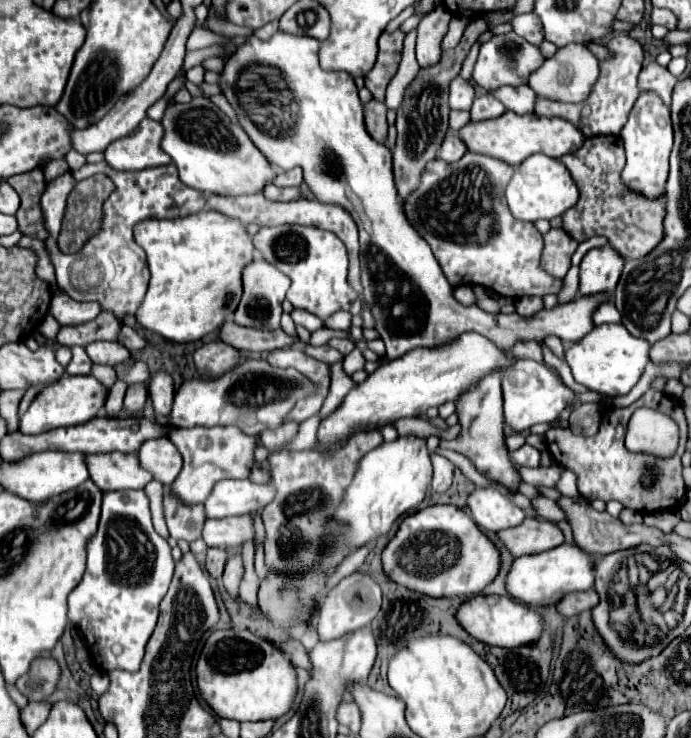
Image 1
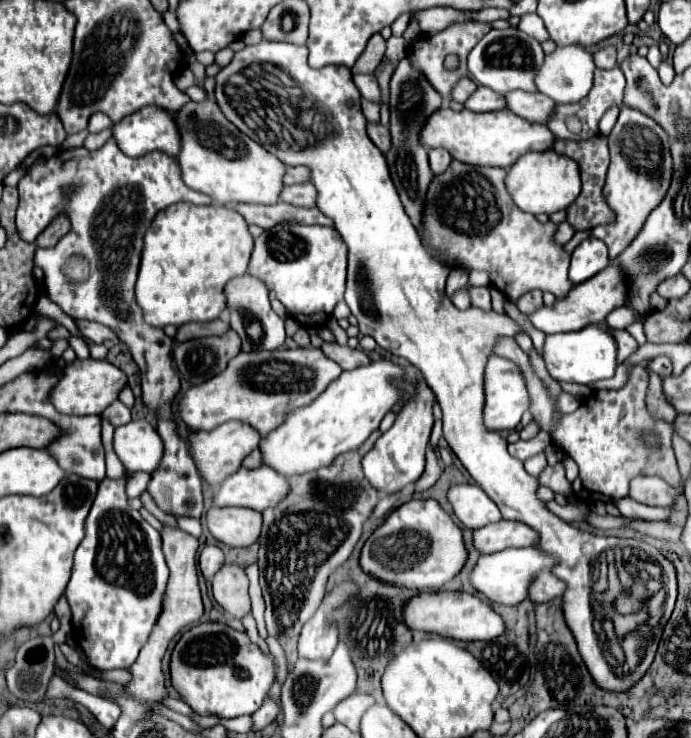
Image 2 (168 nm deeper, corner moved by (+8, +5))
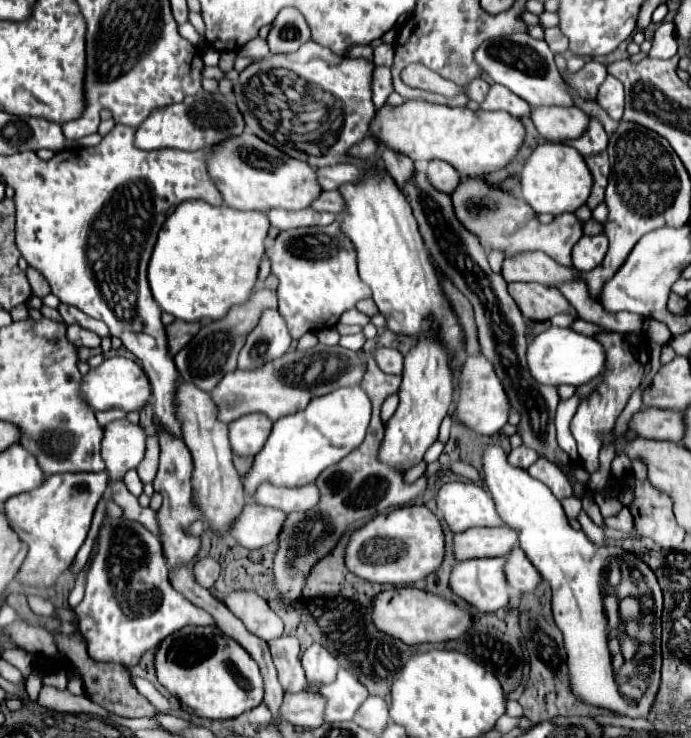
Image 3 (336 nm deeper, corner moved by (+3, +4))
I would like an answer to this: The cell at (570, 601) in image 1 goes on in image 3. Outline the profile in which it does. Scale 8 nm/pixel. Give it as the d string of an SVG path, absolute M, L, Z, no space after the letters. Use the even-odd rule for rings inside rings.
M513 548L507 554L505 562L505 578L513 592L529 592L541 582L541 574L529 562L521 548Z

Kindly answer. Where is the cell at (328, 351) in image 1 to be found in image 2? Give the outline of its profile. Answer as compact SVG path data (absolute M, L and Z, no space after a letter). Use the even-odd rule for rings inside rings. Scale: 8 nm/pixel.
M322 343L322 351L328 359L338 363L342 369L356 369L356 367L362 367L364 363L370 363L368 355L362 349L342 347L338 343ZM362 353L364 353L364 361L362 361Z

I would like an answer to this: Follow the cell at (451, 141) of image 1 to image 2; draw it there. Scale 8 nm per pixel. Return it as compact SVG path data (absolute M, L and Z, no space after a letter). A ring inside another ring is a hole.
M436 147L436 149L430 149L430 167L432 167L432 171L434 173L438 173L438 171L444 171L448 165L450 165L450 161L452 161L452 157L450 157L450 153L444 149L444 147Z

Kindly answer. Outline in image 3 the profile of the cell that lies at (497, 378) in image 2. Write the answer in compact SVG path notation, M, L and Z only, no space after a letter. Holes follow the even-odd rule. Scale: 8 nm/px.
M467 356L461 366L461 382L459 382L459 396L453 404L453 418L467 430L481 434L481 436L493 436L497 434L503 424L507 424L511 408L507 404L507 396L503 392L503 386L499 384L499 378L495 376L493 364L483 356Z

